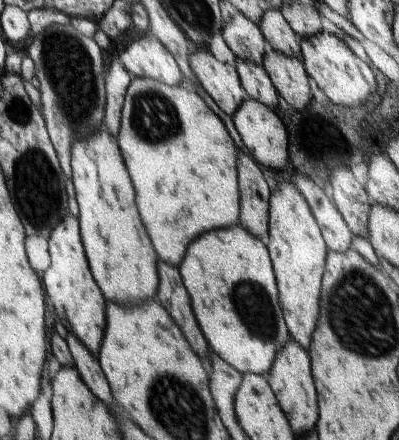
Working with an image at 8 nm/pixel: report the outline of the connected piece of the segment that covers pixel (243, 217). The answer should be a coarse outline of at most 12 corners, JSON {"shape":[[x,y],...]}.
{"shape":[[238,151],[239,224],[268,242],[271,191]]}

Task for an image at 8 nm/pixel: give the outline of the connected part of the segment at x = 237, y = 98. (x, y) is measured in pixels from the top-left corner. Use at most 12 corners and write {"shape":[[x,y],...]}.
{"shape":[[206,47],[189,54],[199,84],[234,116],[246,94],[236,67]]}

